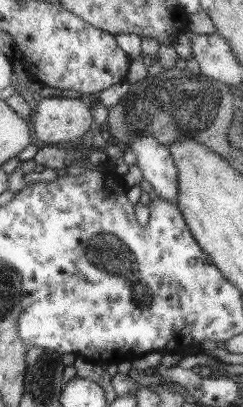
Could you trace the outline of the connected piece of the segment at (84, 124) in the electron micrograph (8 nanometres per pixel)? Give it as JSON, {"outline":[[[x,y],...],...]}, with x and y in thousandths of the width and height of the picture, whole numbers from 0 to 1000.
{"outline":[[[169,241],[132,290],[136,322],[160,346],[226,356],[259,346],[309,346],[374,322],[387,310],[370,256],[333,241]]]}

